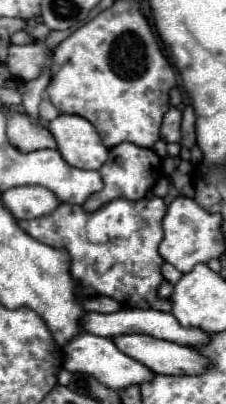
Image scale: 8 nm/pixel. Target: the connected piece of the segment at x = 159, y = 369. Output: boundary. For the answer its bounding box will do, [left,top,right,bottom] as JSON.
[112,334,208,374]

